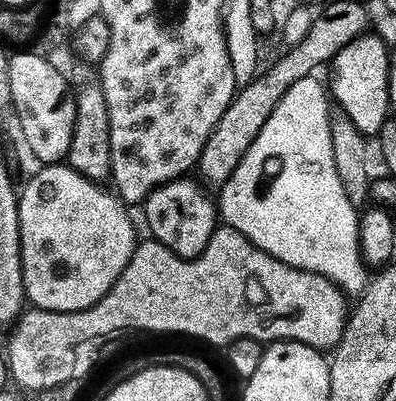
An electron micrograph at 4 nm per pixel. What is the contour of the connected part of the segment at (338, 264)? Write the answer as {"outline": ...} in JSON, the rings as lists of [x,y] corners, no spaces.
{"outline":[[[312,76],[297,80],[285,96],[281,96],[269,120],[265,120],[261,132],[257,132],[257,140],[249,144],[245,156],[241,156],[241,164],[237,164],[227,183],[218,191],[217,210],[226,225],[244,234],[269,256],[293,268],[325,276],[344,293],[359,294],[369,281],[359,246],[360,215],[339,181],[330,144],[329,94],[324,83],[322,86],[317,79]]]}

